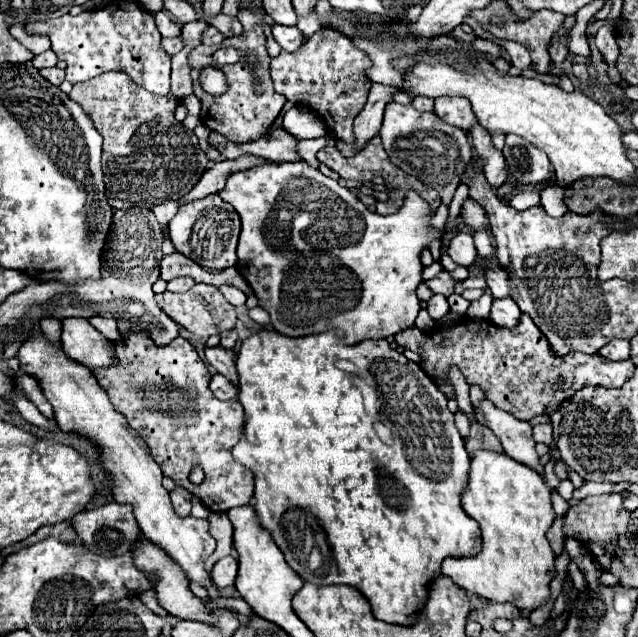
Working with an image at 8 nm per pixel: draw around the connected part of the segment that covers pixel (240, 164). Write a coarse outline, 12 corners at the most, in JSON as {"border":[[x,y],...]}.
{"border":[[239,156],[215,162],[181,198],[199,200],[225,188],[231,174],[267,164],[259,156]]}

